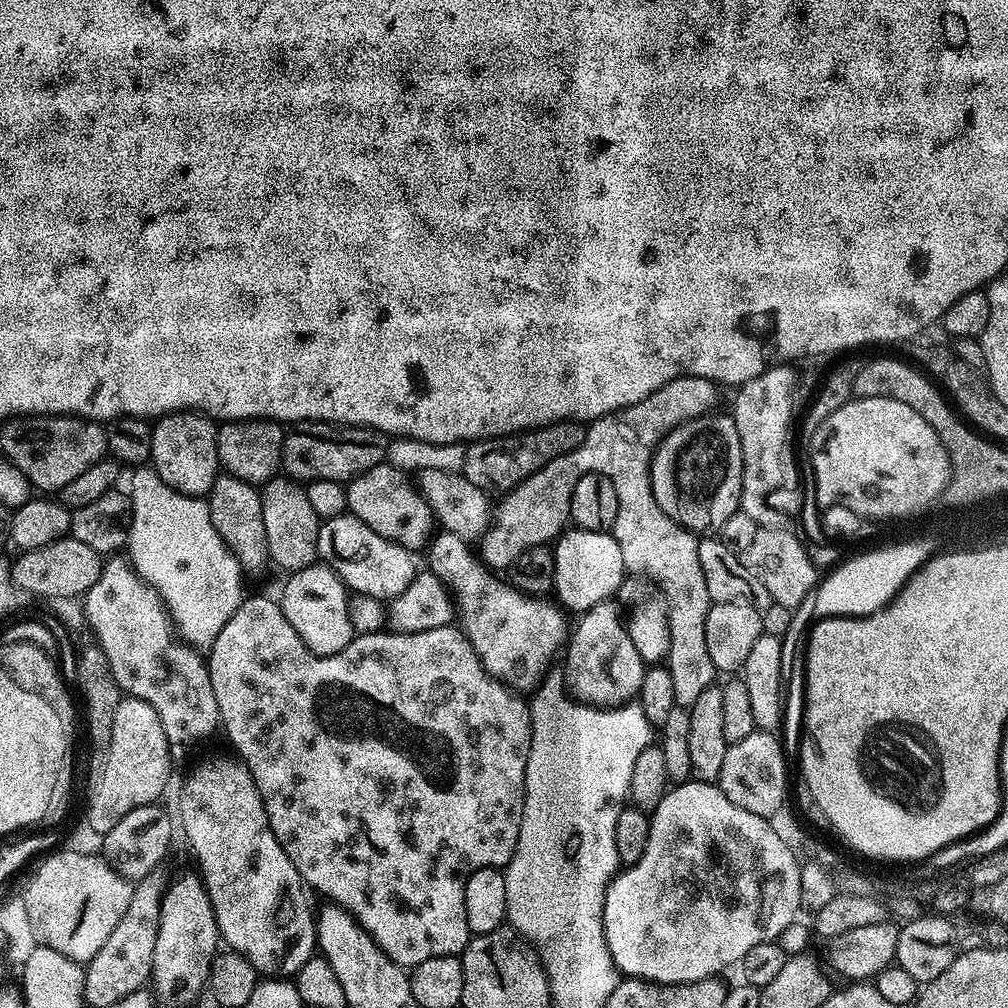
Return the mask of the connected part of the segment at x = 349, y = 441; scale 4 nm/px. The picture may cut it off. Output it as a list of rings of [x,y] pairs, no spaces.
[[[312,422],[308,432],[289,431],[284,437],[282,458],[283,471],[297,482],[309,480],[338,480],[347,482],[358,474],[383,464],[387,458],[389,437],[374,428],[344,426],[333,430],[327,423]]]

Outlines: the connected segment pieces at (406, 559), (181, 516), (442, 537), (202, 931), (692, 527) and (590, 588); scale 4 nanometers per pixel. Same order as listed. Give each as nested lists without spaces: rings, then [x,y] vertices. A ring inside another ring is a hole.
[[[351,514],[335,516],[321,523],[316,555],[339,574],[345,588],[355,594],[366,594],[385,602],[391,602],[398,594],[402,594],[418,571],[416,560],[412,557],[415,555],[409,549],[382,538],[382,534],[374,534],[366,522]]]
[[[140,466],[132,476],[132,492],[130,491],[130,523],[128,525],[127,555],[141,578],[156,588],[156,593],[164,599],[164,605],[172,616],[174,624],[182,624],[182,618],[196,618],[196,604],[212,606],[212,630],[218,626],[226,626],[238,610],[240,603],[246,598],[244,592],[245,569],[239,557],[234,555],[222,542],[218,530],[214,530],[214,522],[210,522],[210,510],[207,499],[199,496],[187,496],[162,482],[158,474],[150,466]]]
[[[443,530],[436,533],[426,548],[427,571],[433,572],[450,589],[462,631],[474,646],[482,666],[513,689],[531,689],[547,671],[552,654],[565,645],[570,635],[570,624],[564,621],[565,613],[555,603],[547,604],[547,599],[529,598],[513,590],[505,581],[504,585],[487,576],[492,574],[481,567],[473,551],[471,554],[468,550],[469,545],[458,534]]]
[[[195,871],[184,872],[172,885],[163,889],[160,897],[160,917],[158,918],[158,938],[154,942],[154,962],[152,963],[151,983],[164,996],[173,996],[176,1000],[188,1000],[200,990],[205,989],[208,975],[212,969],[212,959],[216,957],[221,943],[220,931],[214,918],[214,906],[204,881]]]
[[[713,410],[679,424],[652,455],[654,498],[665,514],[688,532],[719,533],[722,522],[740,508],[744,477],[742,442],[732,415],[720,411]]]
[[[575,526],[569,527],[560,533],[551,555],[554,596],[557,596],[555,599],[569,613],[570,611],[573,614],[585,612],[598,602],[611,600],[619,593],[626,569],[622,562],[622,550],[611,532],[595,532]]]

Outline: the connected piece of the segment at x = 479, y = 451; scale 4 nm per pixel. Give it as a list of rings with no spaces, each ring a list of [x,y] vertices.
[[[569,418],[557,424],[547,424],[545,428],[530,428],[526,432],[512,432],[508,436],[491,436],[488,440],[473,440],[465,447],[462,475],[483,492],[509,492],[511,488],[530,478],[530,474],[542,470],[546,462],[554,462],[554,458],[562,458],[562,454],[578,450],[578,446],[582,446],[585,431],[583,423]]]

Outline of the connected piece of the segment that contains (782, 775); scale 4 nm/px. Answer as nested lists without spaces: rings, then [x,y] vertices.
[[[757,730],[746,734],[742,742],[728,745],[718,781],[718,787],[734,806],[742,806],[742,810],[765,818],[772,816],[788,800],[788,764],[784,761],[784,748],[778,737],[776,732]]]

